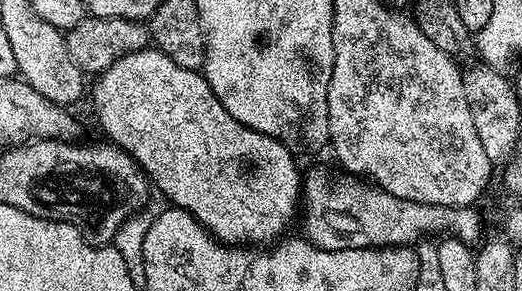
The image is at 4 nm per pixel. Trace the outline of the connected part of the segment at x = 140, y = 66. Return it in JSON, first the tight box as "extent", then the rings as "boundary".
{"extent":[90,49,302,245],"boundary":[[[145,49],[135,51],[118,61],[114,61],[114,65],[110,65],[106,70],[95,76],[93,83],[96,84],[93,87],[91,84],[90,87],[92,107],[96,110],[96,119],[100,122],[101,129],[108,134],[105,136],[116,146],[121,147],[142,168],[144,174],[148,176],[149,184],[155,190],[157,187],[169,199],[167,202],[171,206],[180,207],[186,213],[193,215],[221,243],[229,245],[268,245],[273,241],[279,240],[287,232],[284,230],[287,229],[288,222],[295,215],[297,218],[298,208],[302,203],[302,171],[296,168],[297,156],[282,141],[278,141],[274,137],[266,137],[264,133],[258,133],[254,129],[242,125],[234,117],[230,117],[230,113],[226,113],[226,109],[218,101],[218,97],[214,97],[210,85],[205,81],[200,71],[186,69],[182,65],[170,61],[170,57],[166,57],[155,49]]]}

